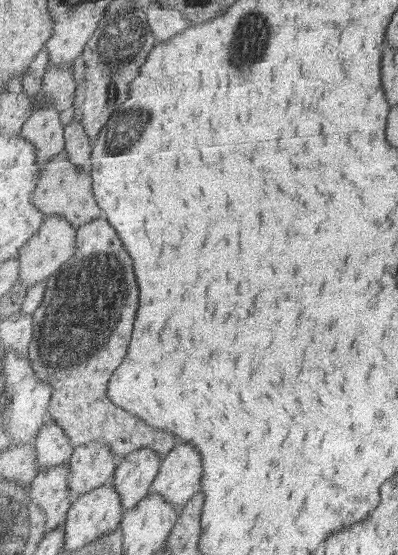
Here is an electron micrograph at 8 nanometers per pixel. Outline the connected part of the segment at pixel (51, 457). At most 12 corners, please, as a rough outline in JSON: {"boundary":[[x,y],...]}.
{"boundary":[[53,417],[35,437],[41,469],[67,463],[75,448]]}

